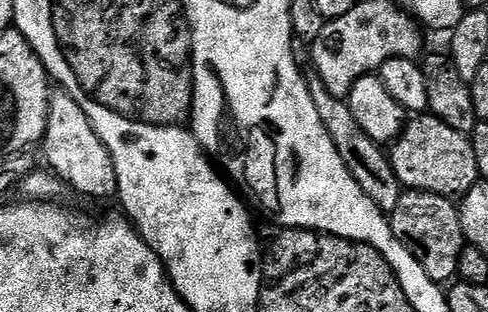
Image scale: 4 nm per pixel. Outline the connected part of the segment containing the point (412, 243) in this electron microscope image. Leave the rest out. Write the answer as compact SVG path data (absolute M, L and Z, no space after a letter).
M404 190L401 201L397 201L397 209L390 211L389 218L397 241L401 241L401 245L405 245L413 257L417 257L421 269L425 269L433 282L447 285L458 276L459 258L465 240L454 198L437 193Z

